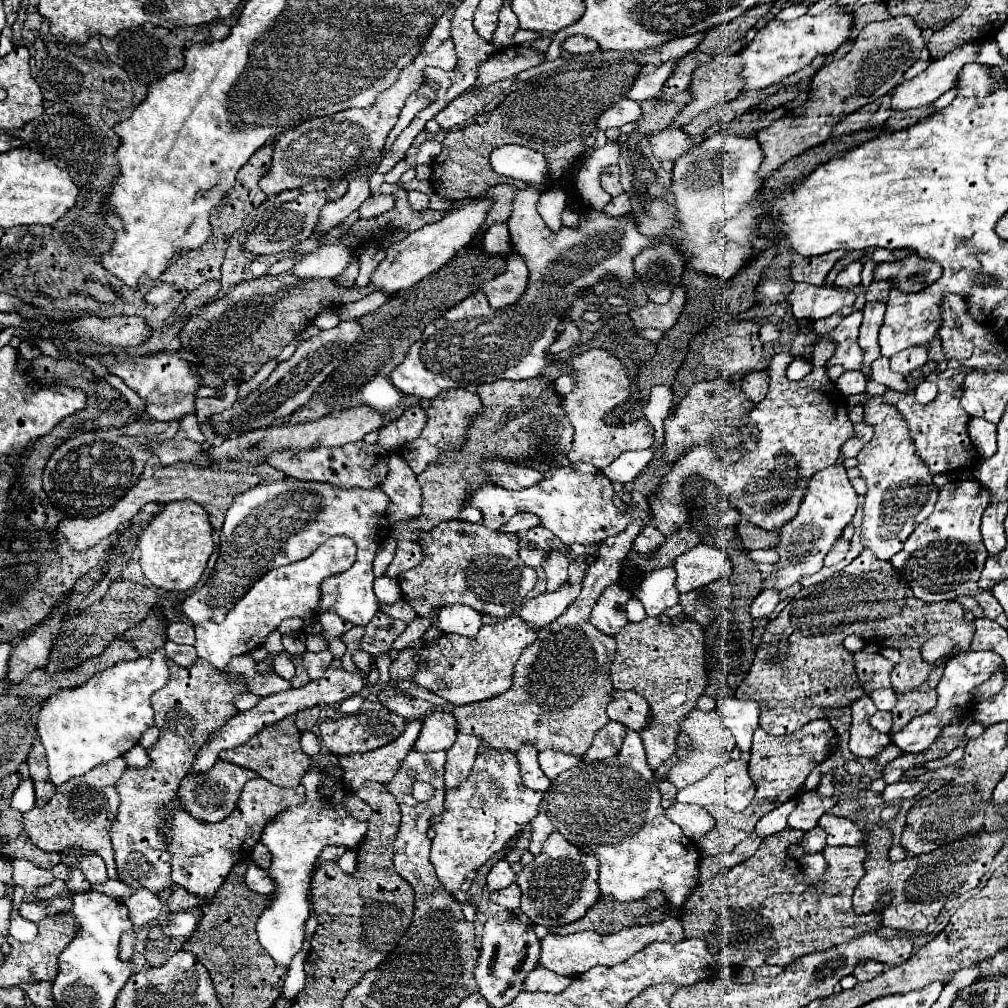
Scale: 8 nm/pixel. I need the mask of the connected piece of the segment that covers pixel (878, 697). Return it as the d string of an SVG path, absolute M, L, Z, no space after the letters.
M879 688L879 690L873 690L873 692L869 692L869 696L871 696L871 700L875 702L877 710L889 712L889 710L893 710L895 704L897 704L897 694L895 694L891 688Z

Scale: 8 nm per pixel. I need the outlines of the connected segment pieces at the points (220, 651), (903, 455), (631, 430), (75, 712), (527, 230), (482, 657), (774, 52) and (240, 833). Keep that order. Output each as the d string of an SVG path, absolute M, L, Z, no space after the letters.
M331 536L327 542L323 542L311 556L293 562L289 566L275 568L267 572L227 614L227 618L221 624L207 622L199 624L195 628L195 648L201 658L207 658L209 664L213 664L217 670L225 670L229 660L233 656L245 654L253 648L257 648L265 636L275 630L283 618L299 616L307 618L315 614L317 602L319 602L319 584L323 578L345 572L355 562L355 544L345 536Z
M879 398L869 402L863 412L863 422L873 428L873 438L857 454L859 470L869 486L863 504L863 522L861 522L861 544L865 550L871 550L879 560L891 560L903 548L903 542L909 534L933 512L937 502L939 488L933 484L923 460L915 456L907 424L895 412L895 406L881 404Z
M589 350L581 356L573 356L567 360L577 372L577 388L565 396L565 410L569 414L571 426L575 428L573 446L569 452L569 462L585 462L603 470L609 466L619 454L627 450L642 450L654 442L654 429L649 422L639 420L633 424L625 424L621 428L613 428L605 422L605 416L619 404L629 400L629 378L621 366L621 362L605 350Z
M164 647L147 658L131 662L119 662L91 678L89 684L63 690L45 700L37 732L45 746L49 762L49 778L55 786L83 776L93 766L111 762L129 752L141 738L141 734L153 726L151 694L161 689L169 680Z
M527 188L527 190L517 190L515 204L513 204L513 214L507 221L510 232L510 239L514 247L529 266L529 286L525 296L521 298L519 304L511 308L501 308L493 310L487 302L487 296L477 290L455 308L447 310L441 318L435 322L427 324L427 330L423 330L423 342L415 342L407 358L391 372L393 384L403 392L417 396L421 400L433 400L435 396L441 396L447 390L453 388L467 388L469 384L481 384L487 380L501 380L501 378L511 378L511 380L525 380L525 378L535 378L539 376L553 360L547 354L547 348L551 340L557 336L559 322L561 322L561 312L567 306L567 300L577 294L581 288L591 288L595 286L601 278L605 276L617 276L623 284L631 284L635 278L633 272L633 256L637 256L645 246L651 246L653 240L645 238L643 234L637 232L635 222L631 218L627 220L611 220L609 216L603 216L603 212L589 210L589 218L581 218L581 226L577 230L571 228L561 228L557 234L547 230L543 224L541 216L535 210L535 204L539 200L539 190L537 188Z
M511 616L503 622L485 624L477 632L475 638L465 638L459 634L445 634L439 646L427 646L421 652L425 660L425 668L415 672L415 684L431 690L443 700L459 704L471 704L479 700L487 700L497 696L511 686L513 666L521 656L523 648L535 640L537 632L527 628L527 624L519 622L517 616Z
M827 8L825 12L817 16L801 16L791 22L771 20L765 28L757 32L757 36L739 52L743 60L743 92L755 92L763 90L775 82L781 82L783 78L791 76L793 72L805 68L811 64L811 60L819 54L835 52L847 38L849 38L849 26L853 22L853 16L845 12L845 8Z
M265 778L247 782L243 794L239 798L237 808L217 824L209 824L203 820L193 818L181 804L181 798L175 796L165 810L169 810L169 818L159 826L163 838L167 836L167 850L171 854L171 878L175 884L183 886L191 894L199 894L201 900L213 898L217 888L227 878L229 870L239 862L251 856L253 846L259 842L261 832L267 822L271 822L277 814L285 812L287 808L301 806L305 798L305 786L281 788Z

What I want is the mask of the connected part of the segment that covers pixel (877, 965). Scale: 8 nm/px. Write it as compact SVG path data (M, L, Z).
M863 960L855 966L853 970L853 976L859 980L859 982L865 982L865 980L871 980L875 976L879 976L883 972L883 964L881 962L875 962L875 960Z

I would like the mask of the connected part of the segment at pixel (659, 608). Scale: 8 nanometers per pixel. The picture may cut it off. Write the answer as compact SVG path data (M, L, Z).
M673 566L661 568L657 572L645 574L639 588L633 592L635 598L645 606L647 616L657 618L667 608L679 602L679 592L675 592L675 570Z

